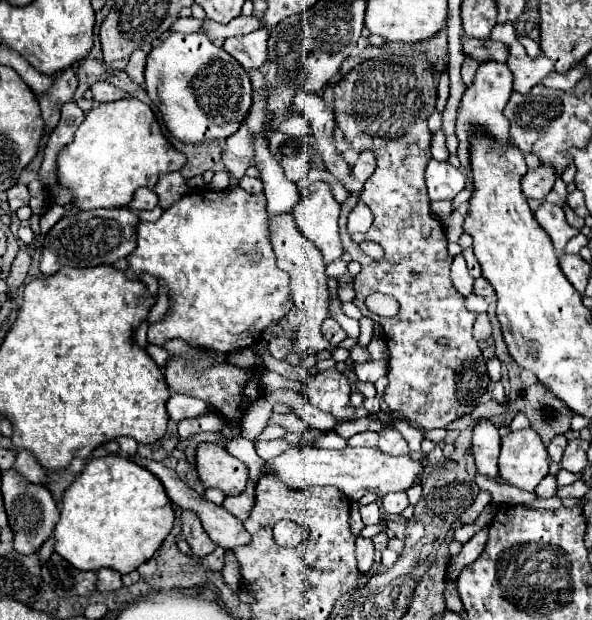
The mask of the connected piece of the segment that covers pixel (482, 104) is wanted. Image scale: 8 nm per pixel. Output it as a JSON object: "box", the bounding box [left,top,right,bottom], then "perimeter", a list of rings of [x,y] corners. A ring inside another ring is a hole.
{"box":[456,62,512,168],"perimeter":[[[480,62],[474,82],[470,86],[466,86],[466,92],[462,94],[462,102],[460,102],[460,110],[458,110],[458,120],[456,120],[456,136],[460,140],[458,146],[458,158],[462,162],[464,168],[468,168],[468,142],[470,136],[474,134],[474,130],[482,130],[488,132],[490,136],[498,138],[500,142],[508,142],[508,130],[510,130],[510,122],[506,122],[506,116],[502,114],[508,98],[512,94],[512,74],[510,68],[506,64],[498,64],[498,62]]]}

